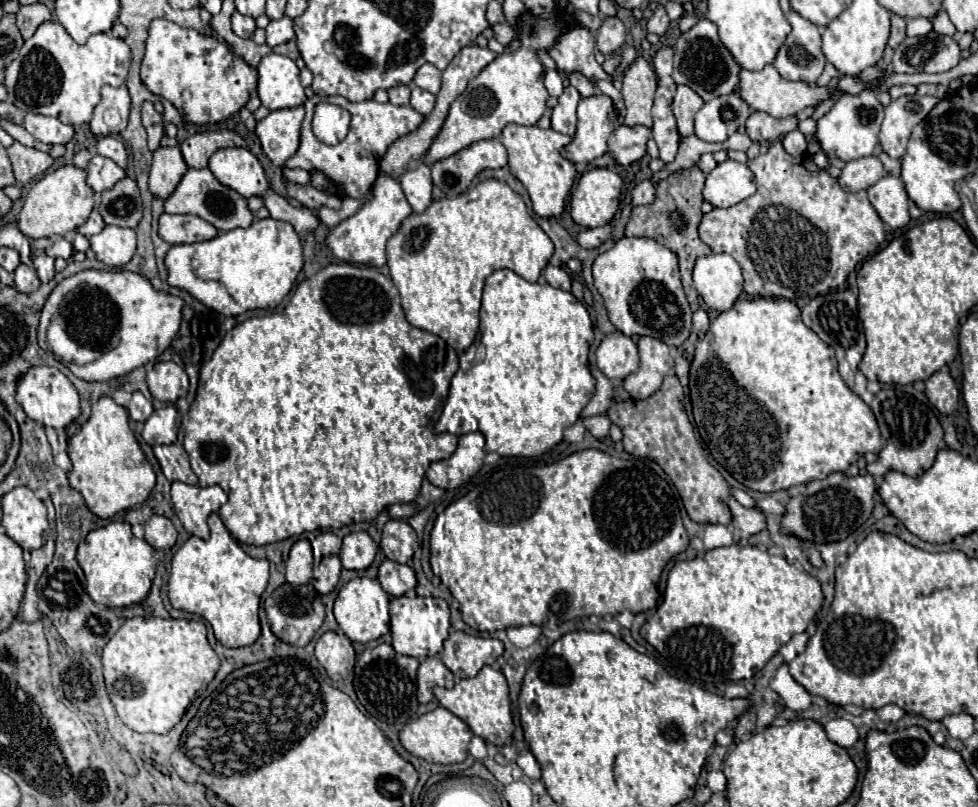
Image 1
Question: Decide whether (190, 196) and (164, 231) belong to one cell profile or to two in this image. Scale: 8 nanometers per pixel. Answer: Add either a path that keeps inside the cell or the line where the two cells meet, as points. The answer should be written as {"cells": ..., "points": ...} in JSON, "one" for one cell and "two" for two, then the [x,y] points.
{"cells":"two","points":[[164,212],[198,215],[198,217],[216,227],[219,232]]}

